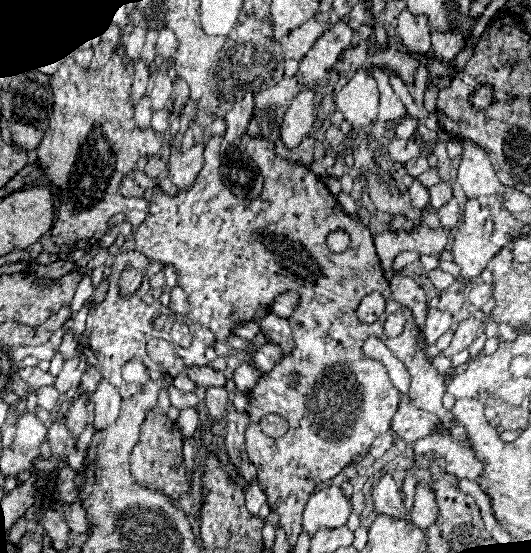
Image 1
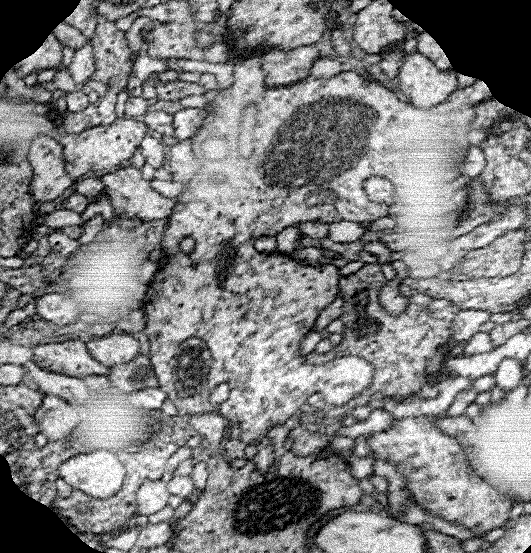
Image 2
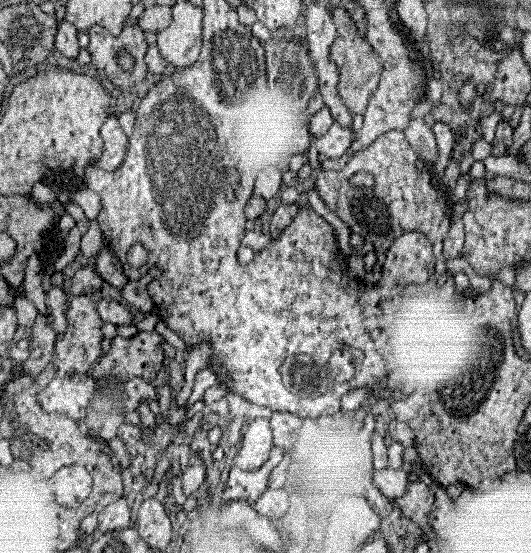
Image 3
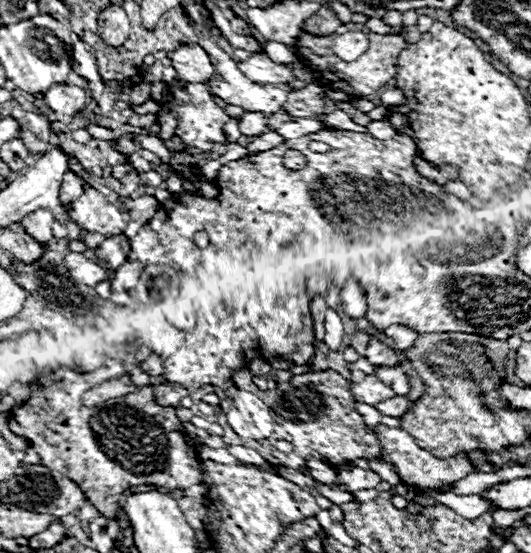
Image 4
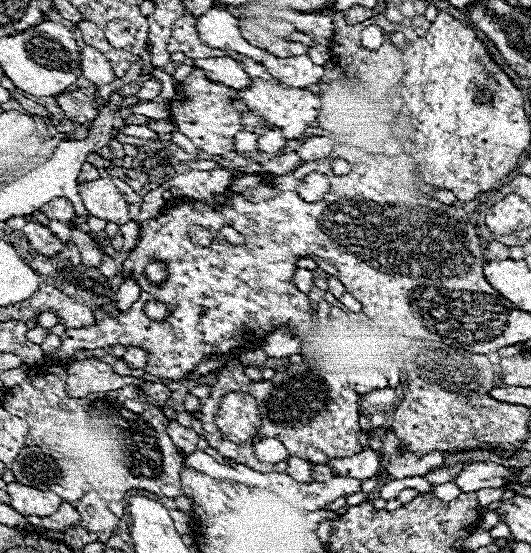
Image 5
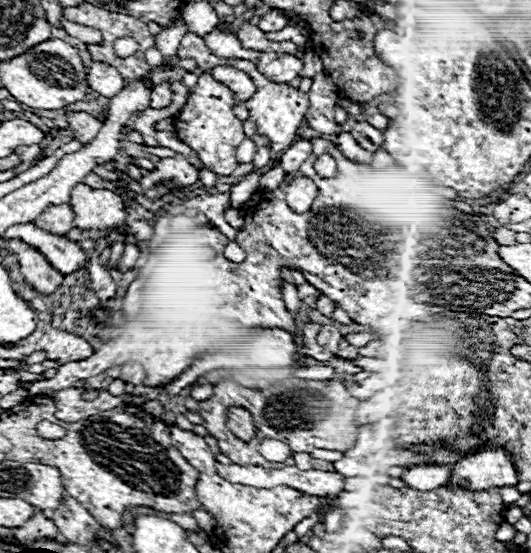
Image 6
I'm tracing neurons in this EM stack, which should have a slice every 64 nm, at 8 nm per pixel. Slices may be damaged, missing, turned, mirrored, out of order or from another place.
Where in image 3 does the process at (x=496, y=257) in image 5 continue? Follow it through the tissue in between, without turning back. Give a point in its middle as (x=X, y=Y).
(x=155, y=65)

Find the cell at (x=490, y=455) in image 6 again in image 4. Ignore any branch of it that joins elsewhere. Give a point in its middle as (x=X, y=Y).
(x=509, y=495)

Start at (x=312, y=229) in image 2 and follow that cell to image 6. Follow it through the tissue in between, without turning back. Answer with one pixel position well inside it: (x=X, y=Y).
(x=324, y=306)

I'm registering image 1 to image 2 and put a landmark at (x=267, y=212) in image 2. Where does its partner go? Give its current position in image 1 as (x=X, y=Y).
(x=312, y=328)

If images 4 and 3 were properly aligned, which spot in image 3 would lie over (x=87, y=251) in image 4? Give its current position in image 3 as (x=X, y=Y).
(x=290, y=447)

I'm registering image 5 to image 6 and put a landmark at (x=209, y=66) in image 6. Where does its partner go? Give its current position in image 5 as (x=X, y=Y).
(x=201, y=57)

